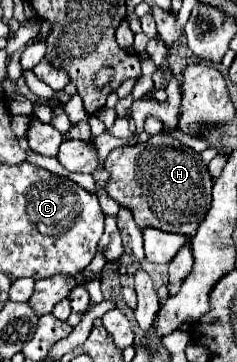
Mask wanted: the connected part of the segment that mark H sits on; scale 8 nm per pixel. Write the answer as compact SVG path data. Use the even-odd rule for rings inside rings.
M165 122L163 132L151 136L145 144L111 150L105 160L105 170L109 172L105 188L115 202L133 210L139 228L151 226L191 238L211 206L213 178L207 164L201 160L201 154L183 146L175 136L169 134L173 128L175 126Z

